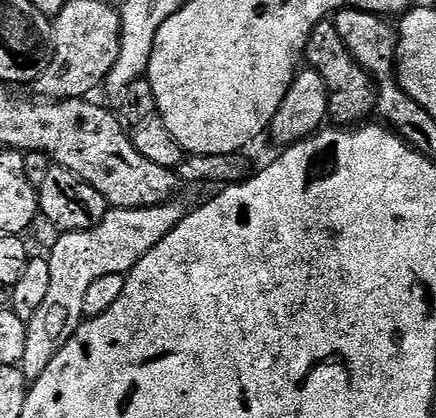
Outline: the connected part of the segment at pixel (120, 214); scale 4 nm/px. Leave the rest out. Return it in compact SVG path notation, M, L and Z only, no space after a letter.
M181 199L168 201L165 205L143 207L142 209L110 208L103 223L99 223L87 231L63 233L56 238L58 241L54 243L53 250L48 250L47 253L51 267L51 287L47 291L47 299L43 299L39 311L35 311L35 315L27 323L27 347L23 350L21 360L26 382L37 381L39 375L43 375L43 371L47 371L47 367L51 367L51 359L55 359L55 355L59 355L59 351L63 351L63 347L75 335L81 322L86 320L83 299L87 295L91 283L95 283L95 279L103 279L103 275L130 273L139 263L139 259L143 259L143 255L147 255L147 251L154 249L185 218L186 212L187 206L181 202Z

